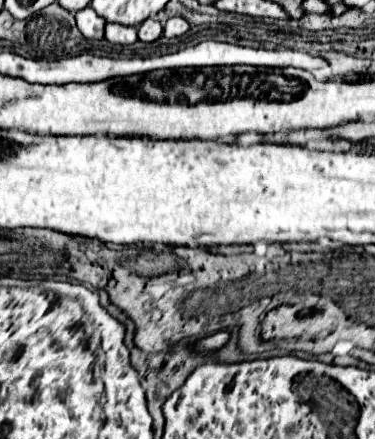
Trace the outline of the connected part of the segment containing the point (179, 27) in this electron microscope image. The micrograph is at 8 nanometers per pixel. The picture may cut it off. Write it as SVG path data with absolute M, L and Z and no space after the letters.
M172 17L172 19L168 19L166 25L164 25L164 35L166 35L166 37L178 37L178 35L186 33L188 29L190 29L190 25L186 23L186 19L182 19L182 17Z

